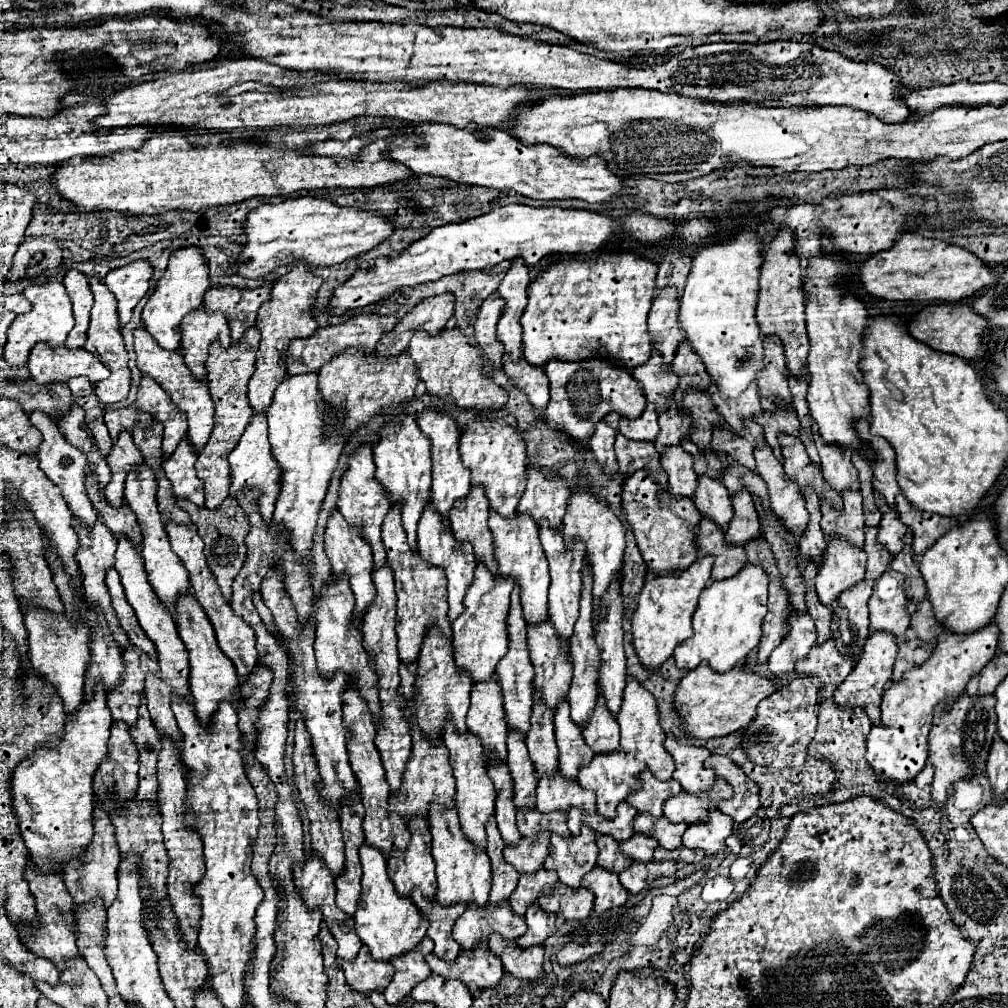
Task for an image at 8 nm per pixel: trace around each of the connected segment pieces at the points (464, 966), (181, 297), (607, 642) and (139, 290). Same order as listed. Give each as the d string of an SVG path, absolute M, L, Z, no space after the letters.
M480 943L480 947L472 947L472 951L460 951L454 963L444 963L444 959L434 953L426 955L426 963L436 975L464 981L472 995L476 995L484 987L498 985L504 975L500 957L492 955L486 943Z
M188 245L188 247L180 247L180 249L172 251L170 261L168 261L168 269L162 275L162 279L156 283L156 289L150 295L150 299L142 311L144 325L160 347L164 347L168 351L176 351L180 347L180 337L182 337L180 321L186 313L202 307L204 293L210 289L208 277L210 277L208 263L200 251L200 247Z
M622 577L608 587L608 595L604 597L604 603L608 603L608 611L604 613L604 619L600 619L600 627L596 627L596 643L600 645L600 671L598 671L598 683L602 685L602 693L606 697L608 709L616 715L620 711L622 703L622 691L626 687L626 655L624 655L624 631L622 631L622 617L624 617L624 605L622 605Z
M142 259L132 261L124 267L112 269L106 275L104 281L118 299L120 325L126 325L130 321L134 307L150 289L150 279L152 279L152 263Z

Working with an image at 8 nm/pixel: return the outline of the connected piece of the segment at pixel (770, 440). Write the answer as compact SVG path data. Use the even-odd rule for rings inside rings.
M782 407L776 411L764 411L764 413L756 415L754 421L758 425L762 425L766 443L774 449L774 455L782 461L782 449L778 443L778 433L788 433L788 435L798 437L798 419L796 419L792 407Z

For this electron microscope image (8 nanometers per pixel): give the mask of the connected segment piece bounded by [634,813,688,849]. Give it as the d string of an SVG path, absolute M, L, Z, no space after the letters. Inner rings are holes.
M636 815L634 831L652 835L664 849L676 849L682 845L682 833L686 831L686 823L668 823L668 819L652 819L652 815Z

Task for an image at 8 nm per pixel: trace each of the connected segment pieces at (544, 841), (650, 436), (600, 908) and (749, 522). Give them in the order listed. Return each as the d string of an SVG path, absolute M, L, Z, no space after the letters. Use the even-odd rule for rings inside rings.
M538 835L536 839L520 839L516 847L504 847L504 859L512 863L518 873L534 873L544 865L550 851L550 835Z
M648 403L640 417L636 417L636 419L622 417L618 429L628 439L654 441L656 435L658 435L658 413L656 413L656 407L652 407L652 403Z
M598 865L588 875L584 875L582 887L590 889L596 895L594 899L596 913L604 913L610 911L612 907L620 907L628 899L628 891L620 885L618 875L614 871L604 871Z
M746 489L732 495L732 509L734 509L734 517L730 519L726 531L728 543L744 545L746 541L756 539L760 535L760 521L752 503L752 495Z

